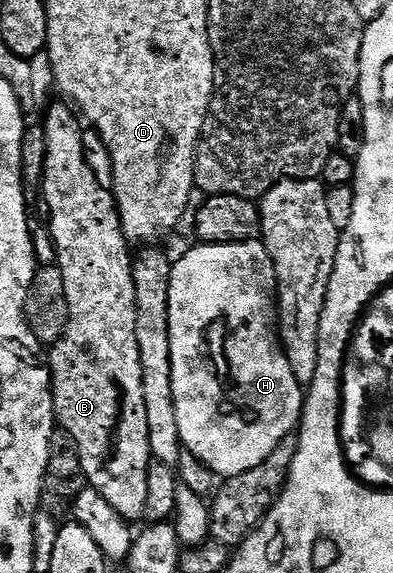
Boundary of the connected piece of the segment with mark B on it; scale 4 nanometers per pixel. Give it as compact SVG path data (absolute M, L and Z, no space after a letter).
M51 103L45 109L48 154L46 174L40 185L50 207L50 236L58 251L56 266L64 274L64 294L68 298L70 315L65 336L48 352L54 414L57 427L68 433L80 450L87 485L95 488L123 520L141 521L146 514L148 470L152 457L148 440L148 409L144 406L144 370L140 362L140 342L136 342L136 286L131 245L122 229L113 191L98 181L93 166L86 161L83 125L75 109L69 103L61 103Z

